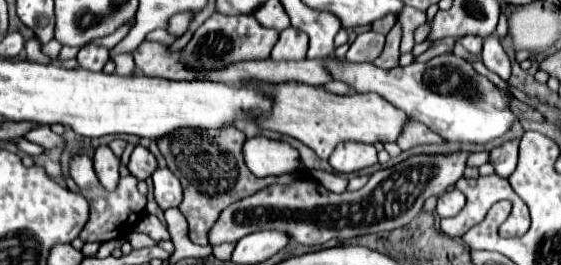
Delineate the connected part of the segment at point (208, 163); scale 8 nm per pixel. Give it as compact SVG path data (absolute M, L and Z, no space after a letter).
M222 126L214 130L180 128L156 140L168 168L176 174L184 188L184 200L178 210L188 220L188 236L194 244L208 244L208 230L216 222L216 216L220 216L220 210L224 210L232 202L238 202L238 198L252 196L256 190L262 190L268 184L288 184L296 180L296 174L278 178L256 178L244 162L244 142L244 132L234 126Z

